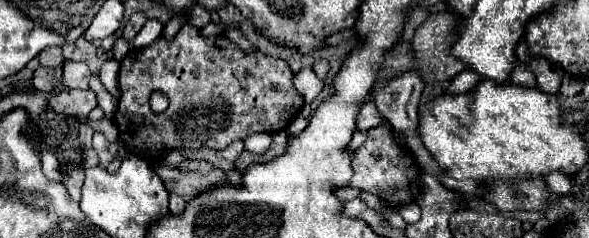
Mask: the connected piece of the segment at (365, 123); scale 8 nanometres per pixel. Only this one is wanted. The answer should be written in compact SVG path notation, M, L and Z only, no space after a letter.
M373 98L367 100L367 104L361 108L359 116L357 116L357 130L369 130L373 126L379 126L379 122L383 120L381 112L377 110Z

